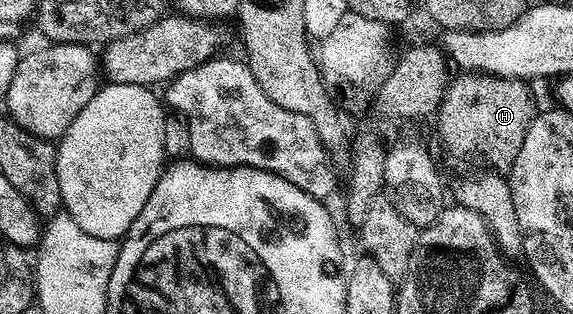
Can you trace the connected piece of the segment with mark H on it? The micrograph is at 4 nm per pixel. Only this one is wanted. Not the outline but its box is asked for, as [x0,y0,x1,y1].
[435,74,535,173]

